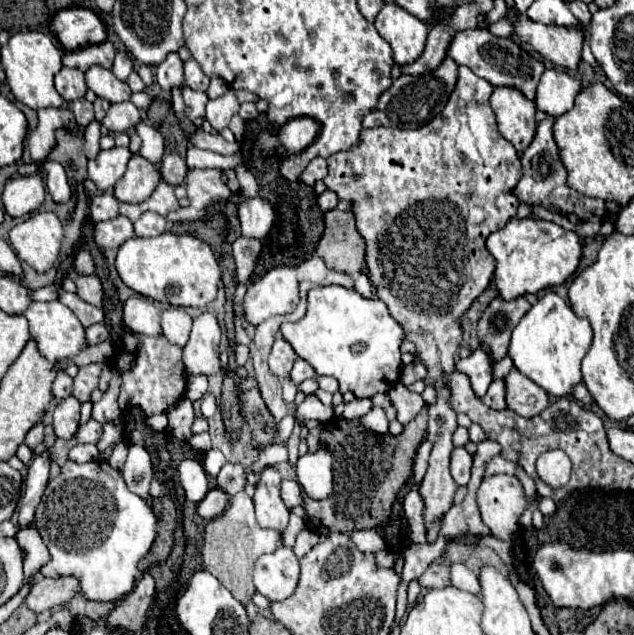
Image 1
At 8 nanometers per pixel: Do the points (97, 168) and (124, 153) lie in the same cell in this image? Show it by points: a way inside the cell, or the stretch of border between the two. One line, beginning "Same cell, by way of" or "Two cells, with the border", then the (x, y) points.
Same cell, by way of (104, 165)

